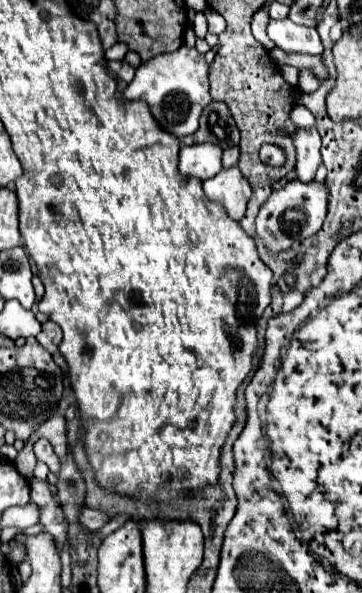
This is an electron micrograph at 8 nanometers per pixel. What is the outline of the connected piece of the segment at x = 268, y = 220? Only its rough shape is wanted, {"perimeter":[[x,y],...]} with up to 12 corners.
{"perimeter":[[291,181],[255,219],[267,253],[317,233],[327,215],[323,183]]}

